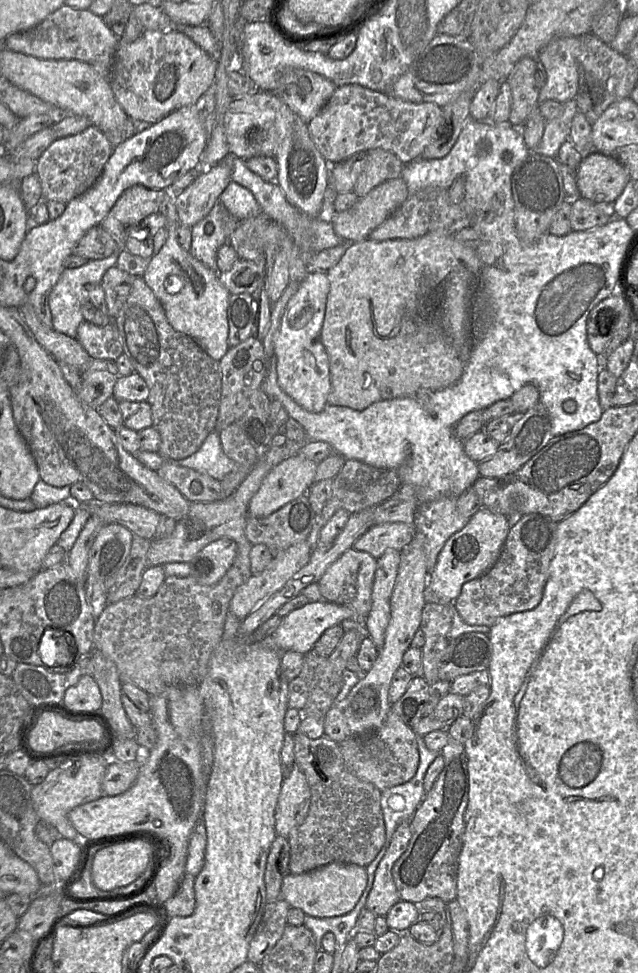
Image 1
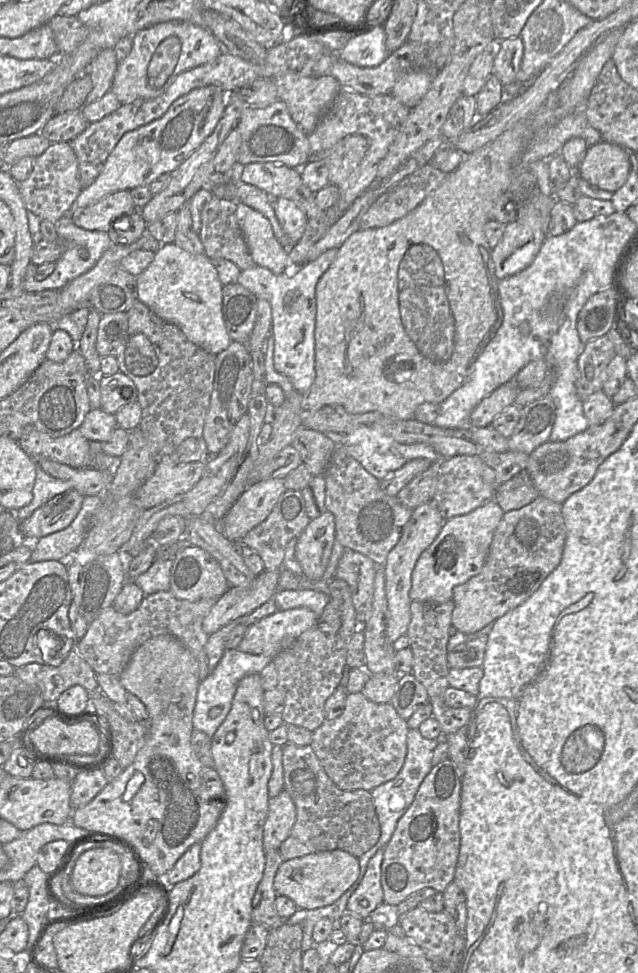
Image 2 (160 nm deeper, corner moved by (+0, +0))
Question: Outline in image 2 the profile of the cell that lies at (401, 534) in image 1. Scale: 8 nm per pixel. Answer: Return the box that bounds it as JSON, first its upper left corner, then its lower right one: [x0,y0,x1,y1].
[323,446,412,566]

